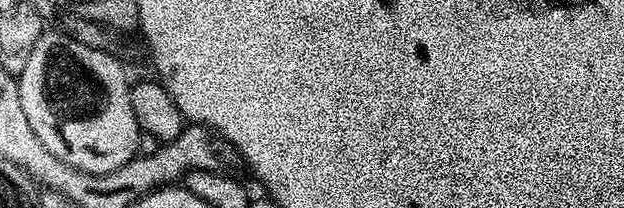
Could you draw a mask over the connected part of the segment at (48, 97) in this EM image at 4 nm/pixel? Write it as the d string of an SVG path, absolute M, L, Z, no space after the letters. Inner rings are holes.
M47 29L37 45L33 45L29 62L17 77L21 109L25 109L25 118L29 120L33 133L37 133L41 145L45 145L53 157L65 161L78 171L94 175L109 173L136 158L140 130L133 117L133 105L129 105L131 83L119 62L116 56L107 51L89 49L89 45L73 41L73 37Z

